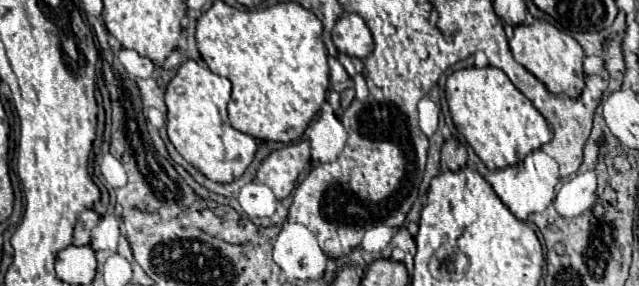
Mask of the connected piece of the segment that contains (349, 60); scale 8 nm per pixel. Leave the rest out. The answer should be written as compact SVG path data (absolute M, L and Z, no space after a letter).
M340 54L340 56L338 56L338 60L340 60L340 64L346 68L346 72L350 74L350 78L354 78L356 74L362 74L362 72L364 72L364 64L360 62L360 66L358 66L358 60L356 60L356 58L352 58L352 56Z

